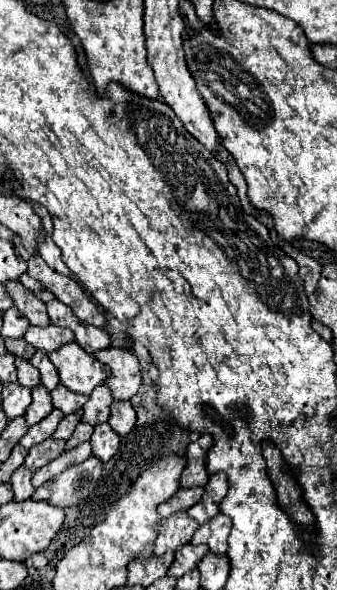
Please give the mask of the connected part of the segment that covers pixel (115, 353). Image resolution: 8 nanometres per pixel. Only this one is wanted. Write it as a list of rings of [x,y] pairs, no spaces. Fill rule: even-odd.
[[[108,347],[94,353],[94,357],[112,369],[112,375],[104,383],[112,389],[114,399],[132,399],[138,393],[142,375],[136,355],[122,347]]]

